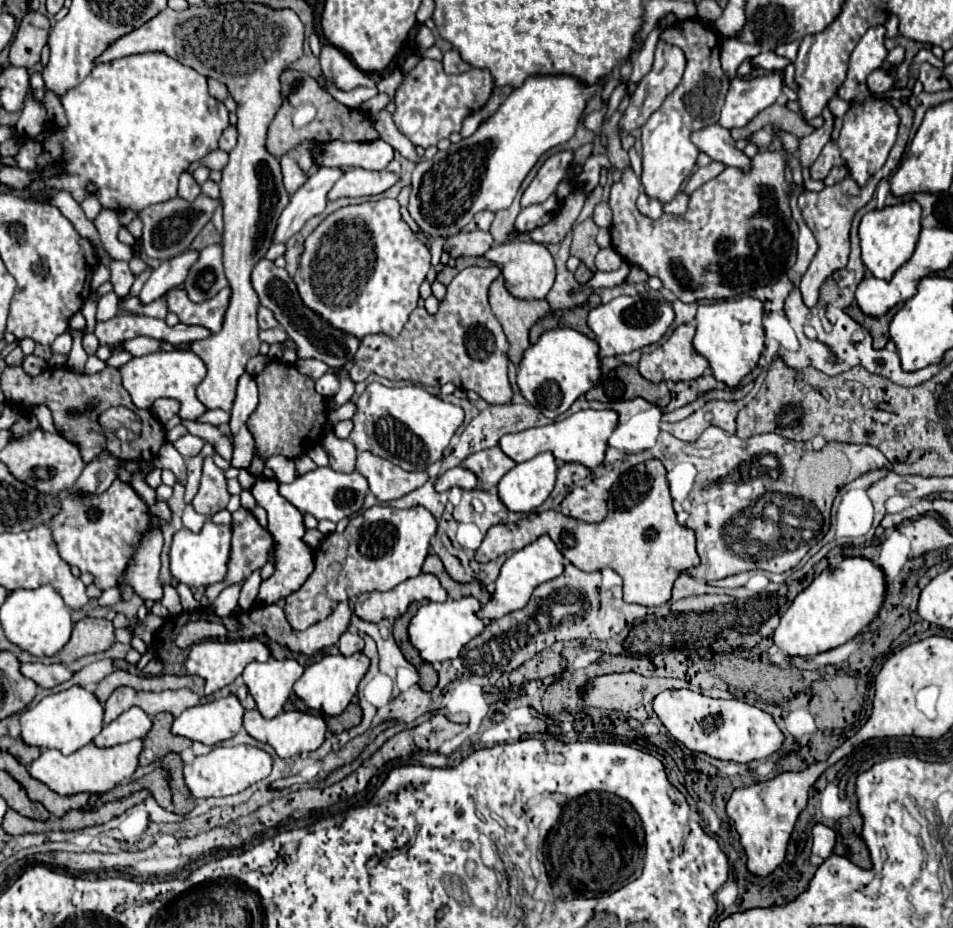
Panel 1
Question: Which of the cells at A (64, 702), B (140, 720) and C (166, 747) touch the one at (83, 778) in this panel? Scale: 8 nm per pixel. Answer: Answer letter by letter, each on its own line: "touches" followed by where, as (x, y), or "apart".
A: touches (67, 754)
B: touches (115, 744)
C: touches (140, 753)

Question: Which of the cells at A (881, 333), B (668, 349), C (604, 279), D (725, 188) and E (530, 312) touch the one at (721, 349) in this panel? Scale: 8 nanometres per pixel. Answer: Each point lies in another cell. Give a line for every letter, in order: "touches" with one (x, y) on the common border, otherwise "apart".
A: apart
B: touches (696, 349)
C: apart
D: touches (725, 298)
E: apart

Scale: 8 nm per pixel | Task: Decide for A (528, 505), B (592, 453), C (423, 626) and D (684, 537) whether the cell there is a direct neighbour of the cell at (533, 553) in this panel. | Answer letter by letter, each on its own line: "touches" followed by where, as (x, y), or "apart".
A: apart
B: apart
C: touches (479, 615)
D: touches (536, 539)

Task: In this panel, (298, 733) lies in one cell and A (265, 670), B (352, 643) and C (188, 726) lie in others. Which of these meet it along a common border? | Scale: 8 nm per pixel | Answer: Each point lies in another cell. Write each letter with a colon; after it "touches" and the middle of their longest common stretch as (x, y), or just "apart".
A: touches (265, 716)
B: apart
C: touches (243, 718)

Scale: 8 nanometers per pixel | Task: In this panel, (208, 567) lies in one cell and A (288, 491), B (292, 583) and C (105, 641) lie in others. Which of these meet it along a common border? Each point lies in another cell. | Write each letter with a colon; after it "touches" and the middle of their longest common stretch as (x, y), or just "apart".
A: apart
B: apart
C: apart

